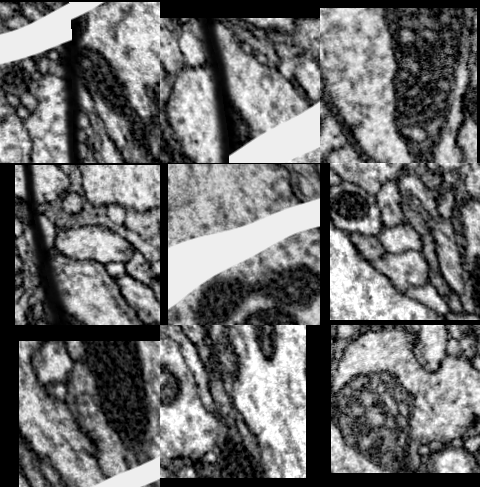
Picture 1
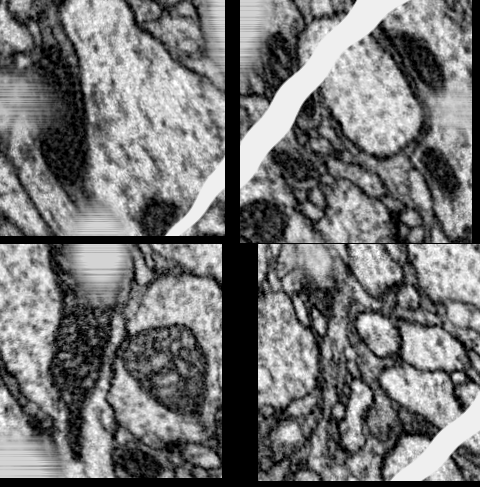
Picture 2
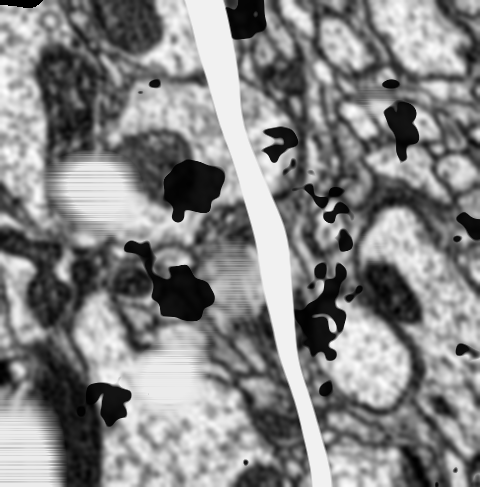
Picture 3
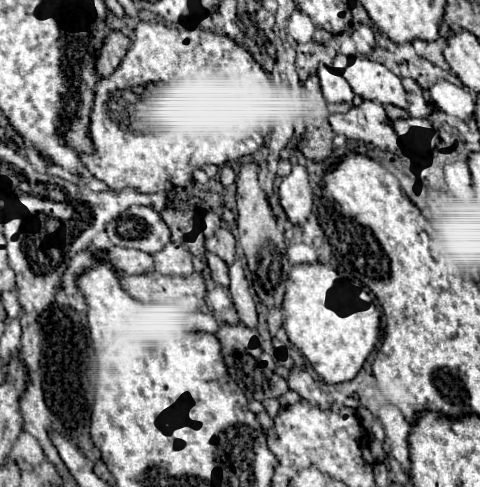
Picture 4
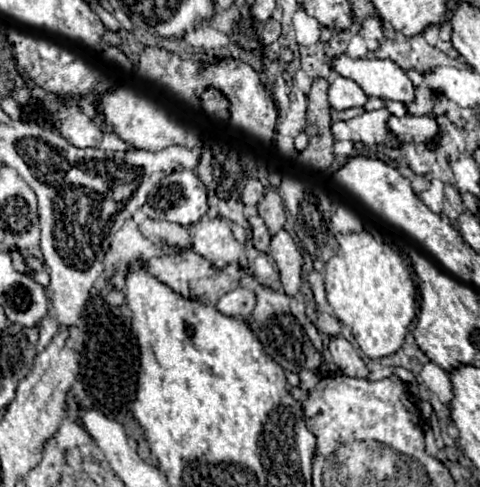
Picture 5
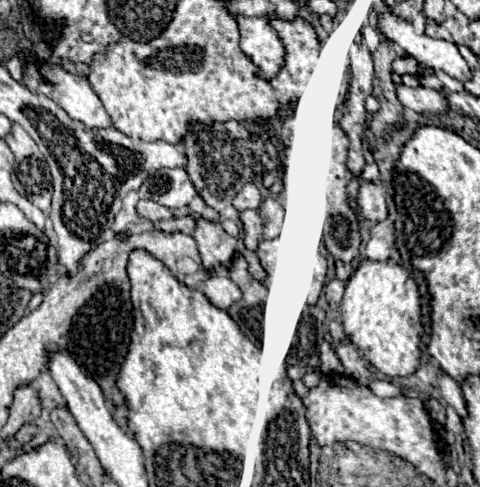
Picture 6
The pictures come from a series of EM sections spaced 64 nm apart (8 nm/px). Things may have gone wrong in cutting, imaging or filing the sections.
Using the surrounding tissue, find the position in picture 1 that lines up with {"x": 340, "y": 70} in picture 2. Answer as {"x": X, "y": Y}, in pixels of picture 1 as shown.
{"x": 193, "y": 118}

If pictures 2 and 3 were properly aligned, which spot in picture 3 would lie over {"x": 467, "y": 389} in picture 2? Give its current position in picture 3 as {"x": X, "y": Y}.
{"x": 457, "y": 165}

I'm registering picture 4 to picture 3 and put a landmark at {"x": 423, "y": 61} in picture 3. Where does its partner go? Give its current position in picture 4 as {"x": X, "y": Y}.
{"x": 403, "y": 29}

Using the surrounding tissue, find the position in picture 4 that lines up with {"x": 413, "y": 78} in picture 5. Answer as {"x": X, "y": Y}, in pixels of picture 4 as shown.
{"x": 400, "y": 79}

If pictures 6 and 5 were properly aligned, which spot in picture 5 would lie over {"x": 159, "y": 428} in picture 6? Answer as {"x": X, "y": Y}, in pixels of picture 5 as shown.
{"x": 178, "y": 453}

